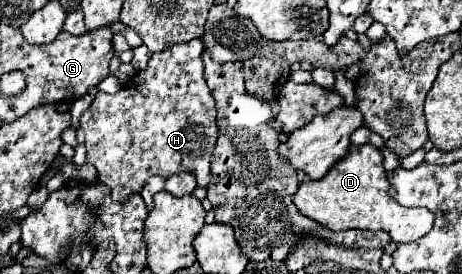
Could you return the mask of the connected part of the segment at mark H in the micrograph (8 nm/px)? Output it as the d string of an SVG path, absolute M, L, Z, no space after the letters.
M202 39L172 45L154 53L148 67L136 73L116 93L98 93L92 105L82 113L80 125L86 133L88 163L96 165L98 181L108 185L112 197L120 203L140 193L152 175L172 177L176 173L194 173L200 187L210 185L210 159L218 139L216 105L206 89Z

